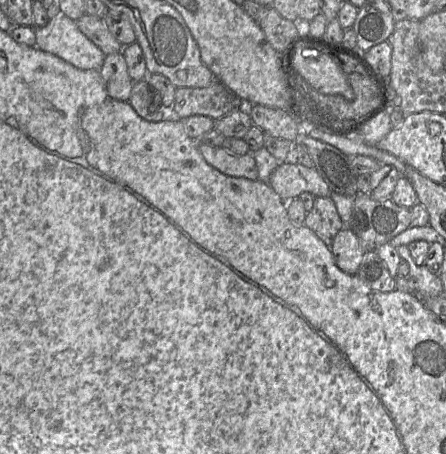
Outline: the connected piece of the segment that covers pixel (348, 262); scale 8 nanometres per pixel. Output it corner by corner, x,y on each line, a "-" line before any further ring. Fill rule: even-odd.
344,227
335,236
330,247
337,266
349,275
358,273
367,249
350,229

